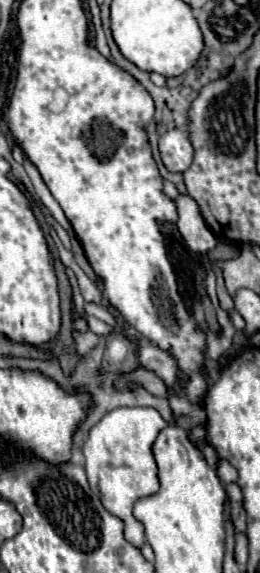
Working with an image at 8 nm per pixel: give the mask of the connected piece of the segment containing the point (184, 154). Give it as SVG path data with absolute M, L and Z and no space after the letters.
M170 130L160 136L158 142L160 158L170 172L184 172L192 164L192 144L186 130Z

